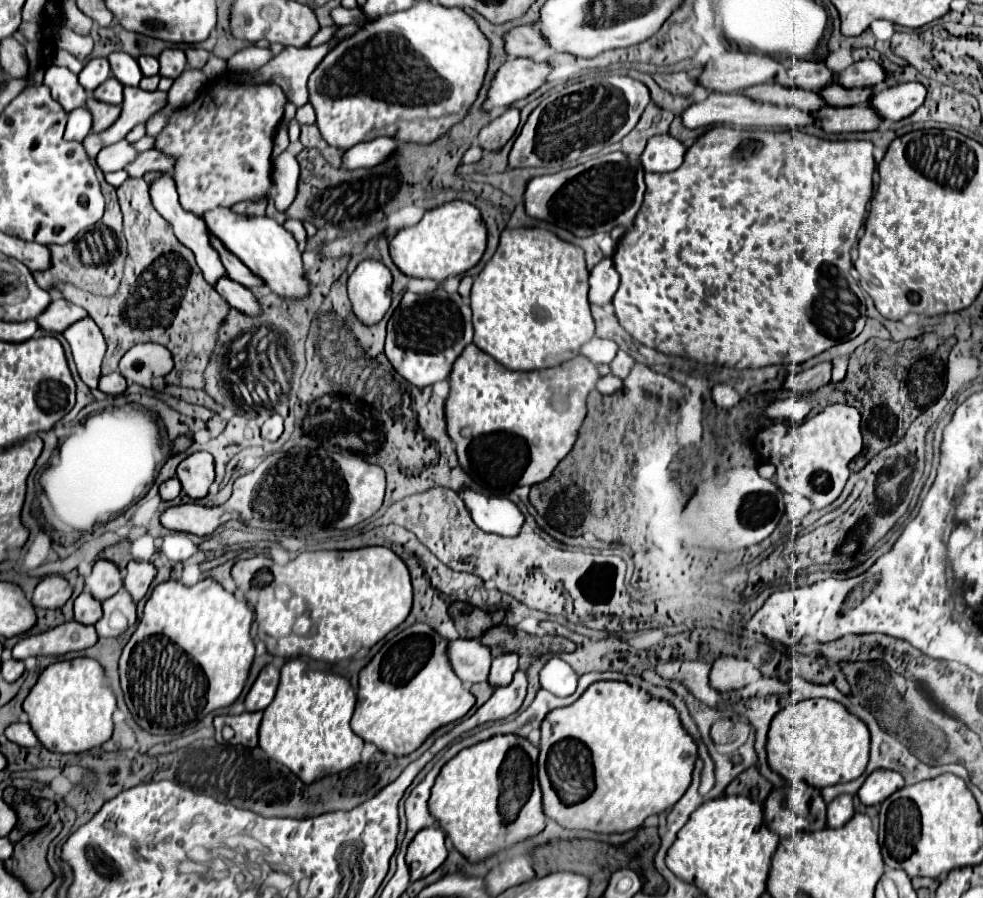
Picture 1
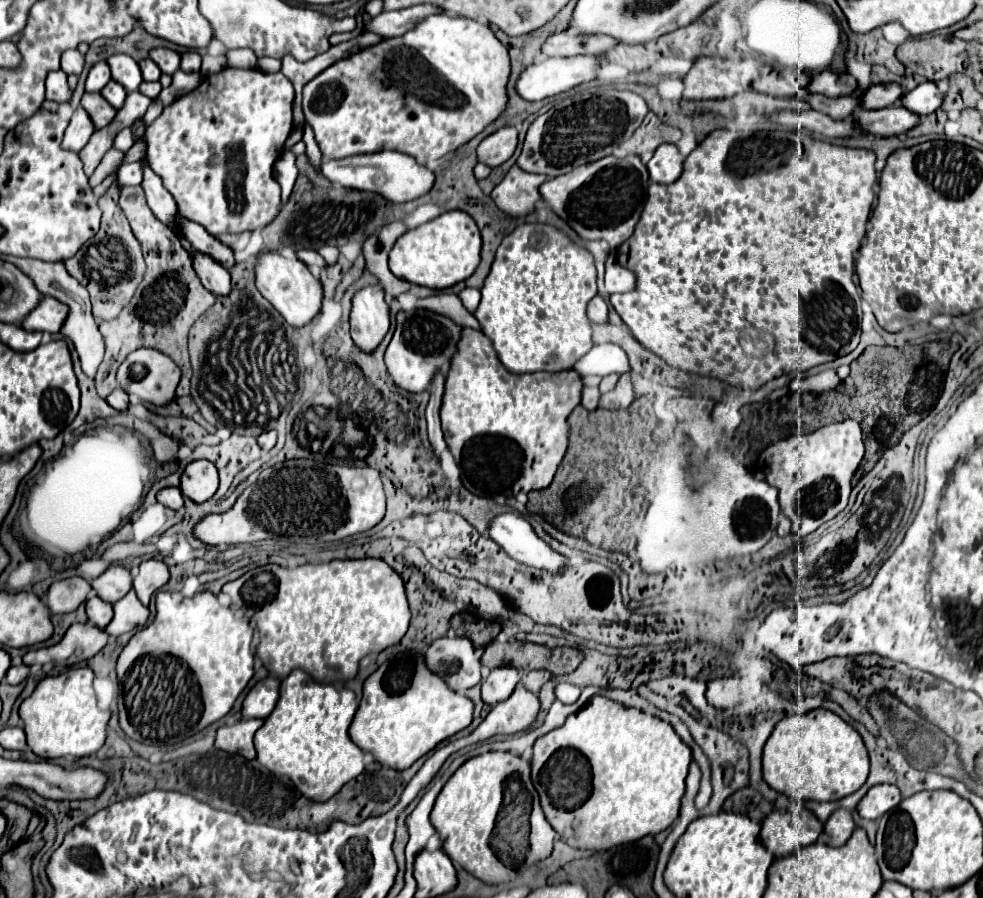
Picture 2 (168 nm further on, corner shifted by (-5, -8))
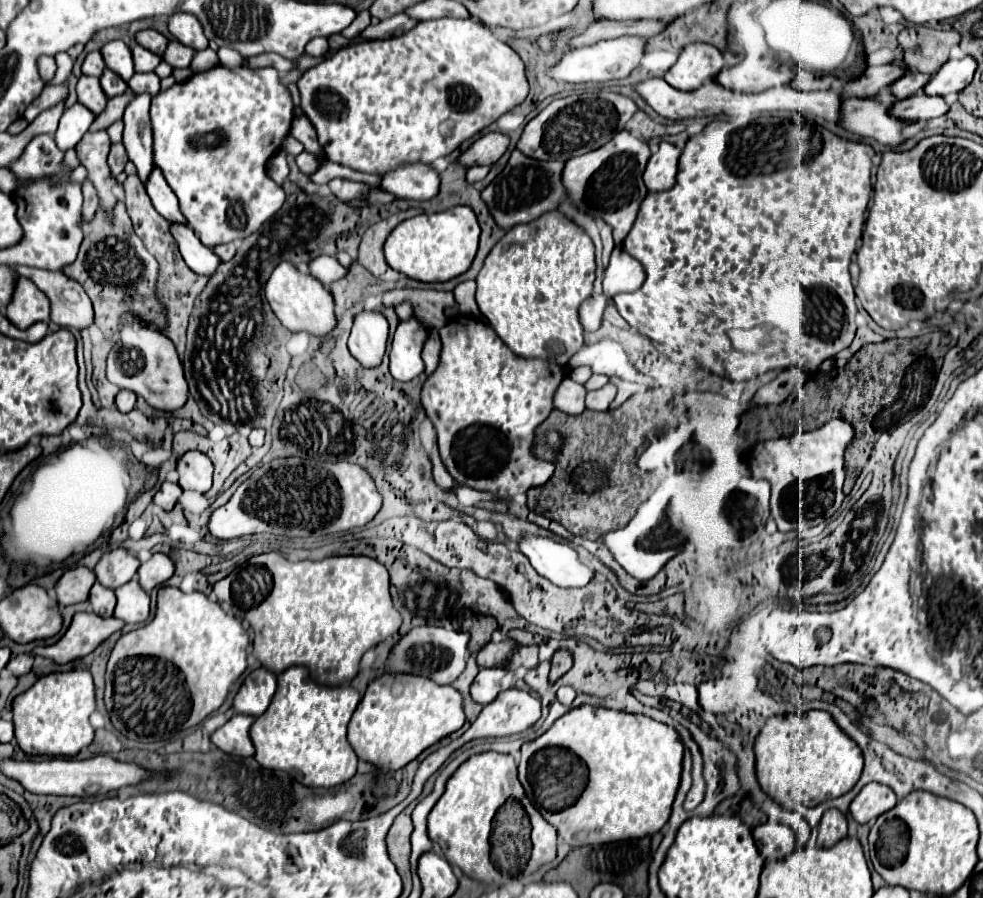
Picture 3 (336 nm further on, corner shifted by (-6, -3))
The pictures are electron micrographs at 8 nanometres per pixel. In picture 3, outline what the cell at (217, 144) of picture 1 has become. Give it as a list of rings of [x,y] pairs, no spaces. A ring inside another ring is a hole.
[[[213,67],[209,71],[203,71],[203,73],[195,73],[191,75],[187,81],[183,83],[175,83],[173,87],[161,91],[159,95],[153,97],[151,101],[151,127],[153,127],[153,163],[163,171],[169,187],[173,189],[173,193],[177,195],[179,199],[179,207],[181,207],[181,213],[185,213],[185,221],[187,225],[199,235],[201,243],[205,243],[207,247],[215,247],[215,245],[221,245],[221,243],[231,243],[231,241],[237,241],[237,239],[245,239],[249,237],[253,231],[257,231],[269,217],[273,217],[283,201],[285,201],[285,193],[283,189],[271,181],[265,173],[265,163],[267,159],[279,151],[285,135],[289,133],[291,129],[291,121],[293,121],[293,101],[291,101],[291,95],[287,91],[287,87],[283,87],[279,83],[279,73],[271,67],[267,69],[249,69],[249,67],[237,67],[235,71],[231,69],[225,69],[225,67]]]

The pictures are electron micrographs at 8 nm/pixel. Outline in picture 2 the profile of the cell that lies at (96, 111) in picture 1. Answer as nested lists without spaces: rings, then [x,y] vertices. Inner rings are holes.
[[[94,92],[94,94],[84,94],[82,96],[82,102],[80,102],[82,106],[84,106],[84,110],[90,114],[90,118],[92,118],[92,122],[94,122],[94,126],[100,130],[100,128],[104,128],[106,124],[110,124],[112,120],[114,120],[114,116],[116,116],[116,112],[114,112],[114,108],[98,94],[98,92]]]

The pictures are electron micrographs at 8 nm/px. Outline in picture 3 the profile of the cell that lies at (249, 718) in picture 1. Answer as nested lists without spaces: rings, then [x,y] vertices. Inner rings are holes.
[[[233,715],[223,727],[219,727],[211,735],[211,741],[229,755],[251,757],[255,753],[253,743],[249,739],[249,729],[251,729],[253,721],[255,721],[255,717],[251,717],[251,715]]]

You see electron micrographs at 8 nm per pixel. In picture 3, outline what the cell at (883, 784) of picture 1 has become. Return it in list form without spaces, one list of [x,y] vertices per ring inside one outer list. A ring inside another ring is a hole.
[[[869,783],[861,789],[861,793],[851,801],[849,813],[857,823],[867,823],[871,819],[877,819],[885,811],[893,809],[897,805],[897,797],[891,791],[891,787],[881,783]]]

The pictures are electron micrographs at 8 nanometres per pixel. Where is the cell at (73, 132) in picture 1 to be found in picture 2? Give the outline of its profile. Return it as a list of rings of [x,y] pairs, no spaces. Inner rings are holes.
[[[76,108],[68,128],[66,128],[66,134],[64,134],[64,140],[62,140],[62,148],[64,150],[74,150],[74,152],[80,152],[84,148],[84,144],[88,144],[90,136],[94,134],[94,124],[88,116],[88,112],[84,108]]]

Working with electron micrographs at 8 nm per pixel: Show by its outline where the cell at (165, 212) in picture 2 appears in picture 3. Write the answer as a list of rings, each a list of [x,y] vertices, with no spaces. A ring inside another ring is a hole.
[[[149,93],[133,95],[123,115],[123,123],[125,123],[123,145],[129,161],[135,163],[137,175],[143,183],[147,181],[153,169],[153,147],[151,147],[153,137],[149,127],[149,103],[151,103]]]

